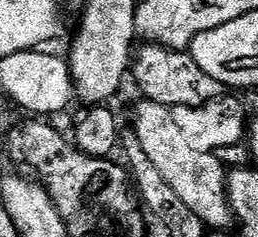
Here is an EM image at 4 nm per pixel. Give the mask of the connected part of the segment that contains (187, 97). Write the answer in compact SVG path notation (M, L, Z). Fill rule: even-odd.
M146 43L138 47L135 59L131 64L131 76L137 79L141 87L141 96L151 102L159 102L163 106L187 106L198 108L209 100L216 100L222 95L223 86L204 72L188 51L174 52L171 48L163 48L159 44Z

